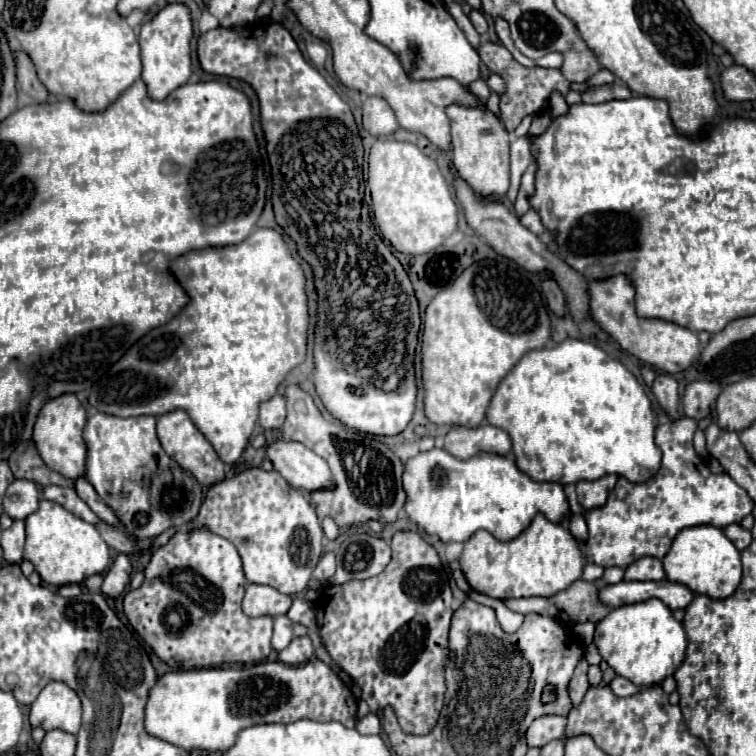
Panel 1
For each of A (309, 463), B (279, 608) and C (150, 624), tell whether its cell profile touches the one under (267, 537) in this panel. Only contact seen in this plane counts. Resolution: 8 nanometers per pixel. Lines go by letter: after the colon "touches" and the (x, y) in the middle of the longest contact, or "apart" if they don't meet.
A: touches (288, 482)
B: touches (273, 588)
C: touches (229, 540)

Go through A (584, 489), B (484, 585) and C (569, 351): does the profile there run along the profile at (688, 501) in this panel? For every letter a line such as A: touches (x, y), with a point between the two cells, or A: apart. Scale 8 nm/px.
A: touches (606, 500)
B: touches (583, 554)
C: touches (660, 464)

